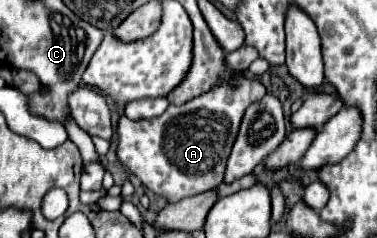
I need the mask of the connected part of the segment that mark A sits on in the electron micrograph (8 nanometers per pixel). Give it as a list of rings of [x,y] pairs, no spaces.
[[[236,71],[232,79],[240,81],[236,85],[216,85],[212,91],[206,91],[180,107],[168,105],[160,117],[132,121],[122,115],[118,119],[118,159],[148,191],[164,197],[168,203],[178,203],[184,197],[204,193],[222,183],[226,159],[246,109],[268,93],[258,79],[248,79],[242,71]]]

